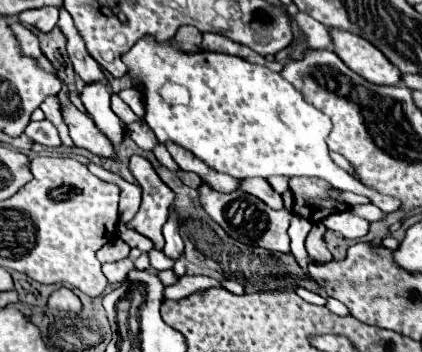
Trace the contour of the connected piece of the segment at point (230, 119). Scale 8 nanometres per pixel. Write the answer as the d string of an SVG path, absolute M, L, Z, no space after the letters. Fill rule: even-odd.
M152 36L138 40L138 44L134 44L128 54L124 54L124 62L128 62L130 78L136 78L144 86L144 96L146 96L144 122L152 128L158 142L172 140L182 148L190 150L200 160L204 160L216 172L224 172L234 178L250 178L250 176L270 178L276 174L288 178L316 176L328 180L334 188L364 194L368 198L374 196L370 188L360 184L356 178L352 178L348 172L344 172L340 166L332 162L330 150L326 146L326 138L332 130L332 122L328 120L328 116L318 108L310 106L306 100L302 100L302 94L288 80L268 70L266 66L250 64L238 56L228 56L218 52L186 54L172 48L170 42L158 44ZM166 82L174 82L190 90L190 102L174 106L166 104L158 94L158 90Z

